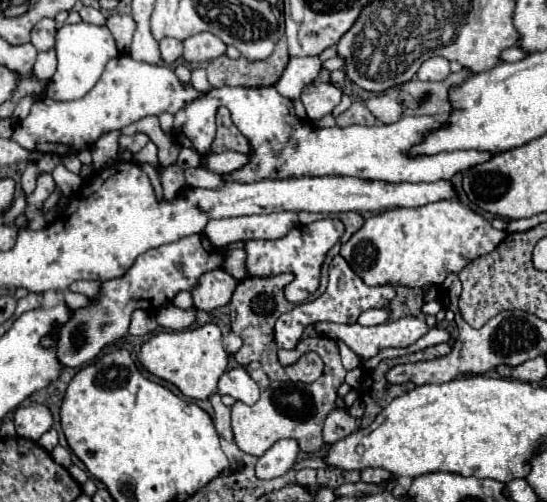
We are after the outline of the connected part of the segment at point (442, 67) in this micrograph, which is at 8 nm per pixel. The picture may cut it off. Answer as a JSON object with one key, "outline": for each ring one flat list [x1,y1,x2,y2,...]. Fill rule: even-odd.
{"outline":[[430,57,422,63,416,77,420,81,444,81,450,75,450,63,444,57]]}

